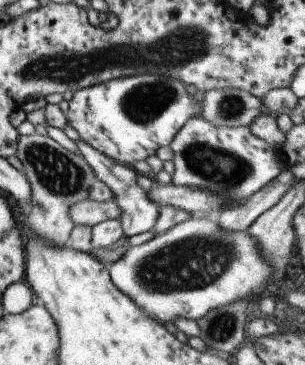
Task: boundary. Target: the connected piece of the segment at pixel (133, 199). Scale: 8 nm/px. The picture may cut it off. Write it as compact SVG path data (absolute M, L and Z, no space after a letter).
M74 142L79 150L79 155L87 162L87 165L93 170L95 179L98 179L102 184L107 186L108 190L111 190L113 194L112 201L117 204L119 208L119 223L123 230L124 239L149 231L149 228L155 226L155 220L157 220L157 206L149 200L147 194L137 186L135 178L139 174L134 171L133 167L123 166L123 164L117 164L113 162L111 158L103 156L101 152L95 152L95 148L91 148L87 142Z

